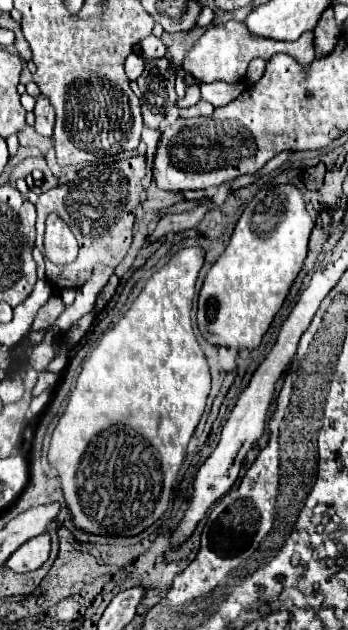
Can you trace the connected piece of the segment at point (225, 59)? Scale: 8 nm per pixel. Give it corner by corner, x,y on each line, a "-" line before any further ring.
224,22
220,26
210,26
200,40
194,44
194,48
188,50
186,58
184,58
184,72
192,74
198,82
238,82
244,80
246,76
246,68
248,62
254,58
264,58
270,60
274,54
288,54
294,56
296,60
300,60
302,66
308,66
314,58
314,34
312,32
304,32
296,42
276,42
276,40
264,40
262,36
250,36
248,28
244,22

